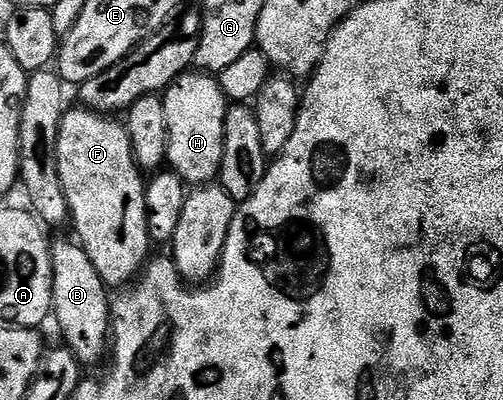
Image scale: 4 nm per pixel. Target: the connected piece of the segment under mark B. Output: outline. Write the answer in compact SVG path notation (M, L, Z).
M79 241L51 243L52 248L52 314L60 325L63 345L75 354L81 364L100 362L110 350L112 308L110 290L102 276L90 264L90 256Z

